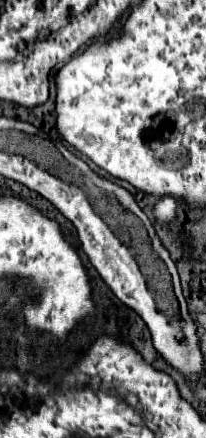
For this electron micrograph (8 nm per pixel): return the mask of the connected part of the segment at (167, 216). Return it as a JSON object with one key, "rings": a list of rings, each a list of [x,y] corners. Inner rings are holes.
{"rings":[[[162,197],[154,205],[152,213],[158,221],[174,221],[176,219],[176,199],[174,197]]]}

